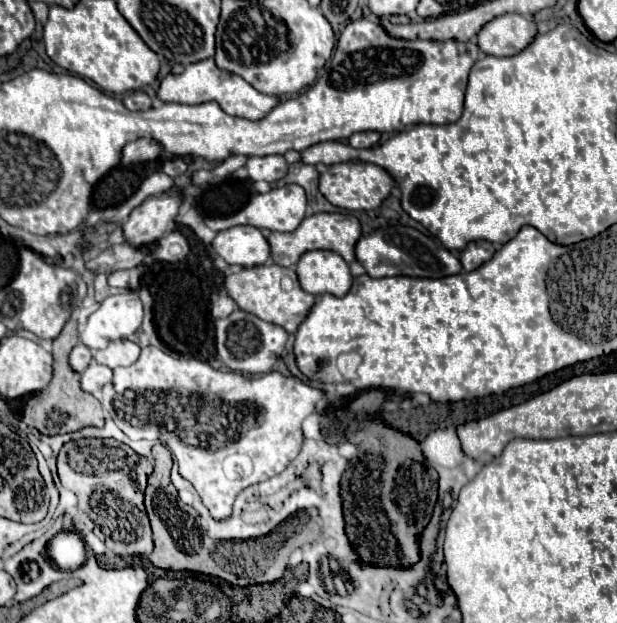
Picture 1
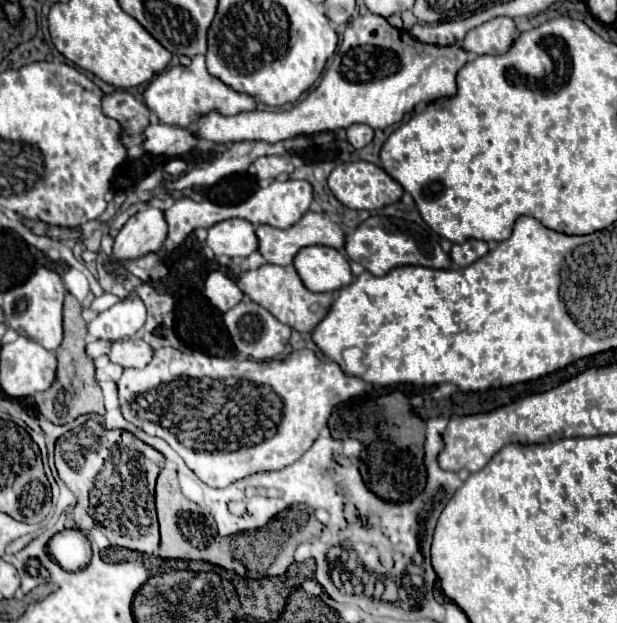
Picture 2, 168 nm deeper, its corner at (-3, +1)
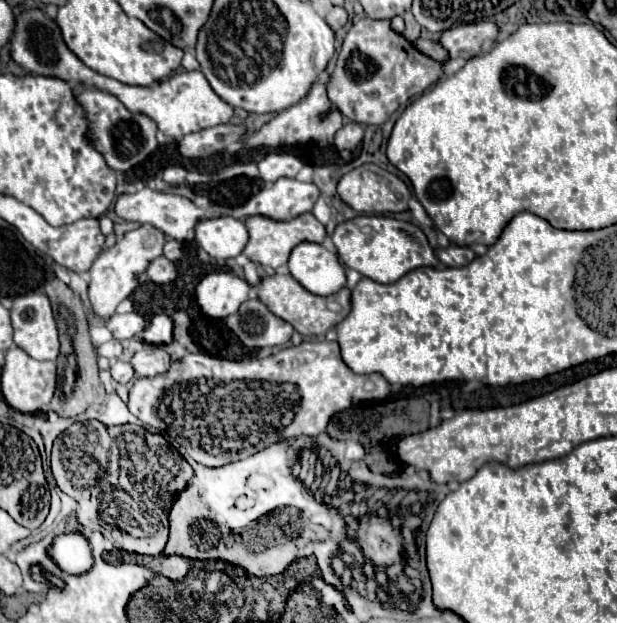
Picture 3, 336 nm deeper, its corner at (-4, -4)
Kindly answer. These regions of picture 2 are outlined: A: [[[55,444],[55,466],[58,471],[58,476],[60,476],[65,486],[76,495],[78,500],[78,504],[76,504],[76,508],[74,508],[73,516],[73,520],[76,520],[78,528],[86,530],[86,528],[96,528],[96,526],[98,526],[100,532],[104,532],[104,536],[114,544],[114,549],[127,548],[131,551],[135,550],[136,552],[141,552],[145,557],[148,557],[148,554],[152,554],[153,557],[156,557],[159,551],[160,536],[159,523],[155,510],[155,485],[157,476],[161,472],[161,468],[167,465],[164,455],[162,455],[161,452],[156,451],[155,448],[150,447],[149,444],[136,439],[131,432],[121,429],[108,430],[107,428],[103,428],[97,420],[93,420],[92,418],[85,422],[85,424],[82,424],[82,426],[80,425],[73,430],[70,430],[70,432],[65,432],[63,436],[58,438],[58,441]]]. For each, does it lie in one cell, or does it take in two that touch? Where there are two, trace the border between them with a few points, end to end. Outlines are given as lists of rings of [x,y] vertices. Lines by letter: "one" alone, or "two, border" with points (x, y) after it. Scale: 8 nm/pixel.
A: one

